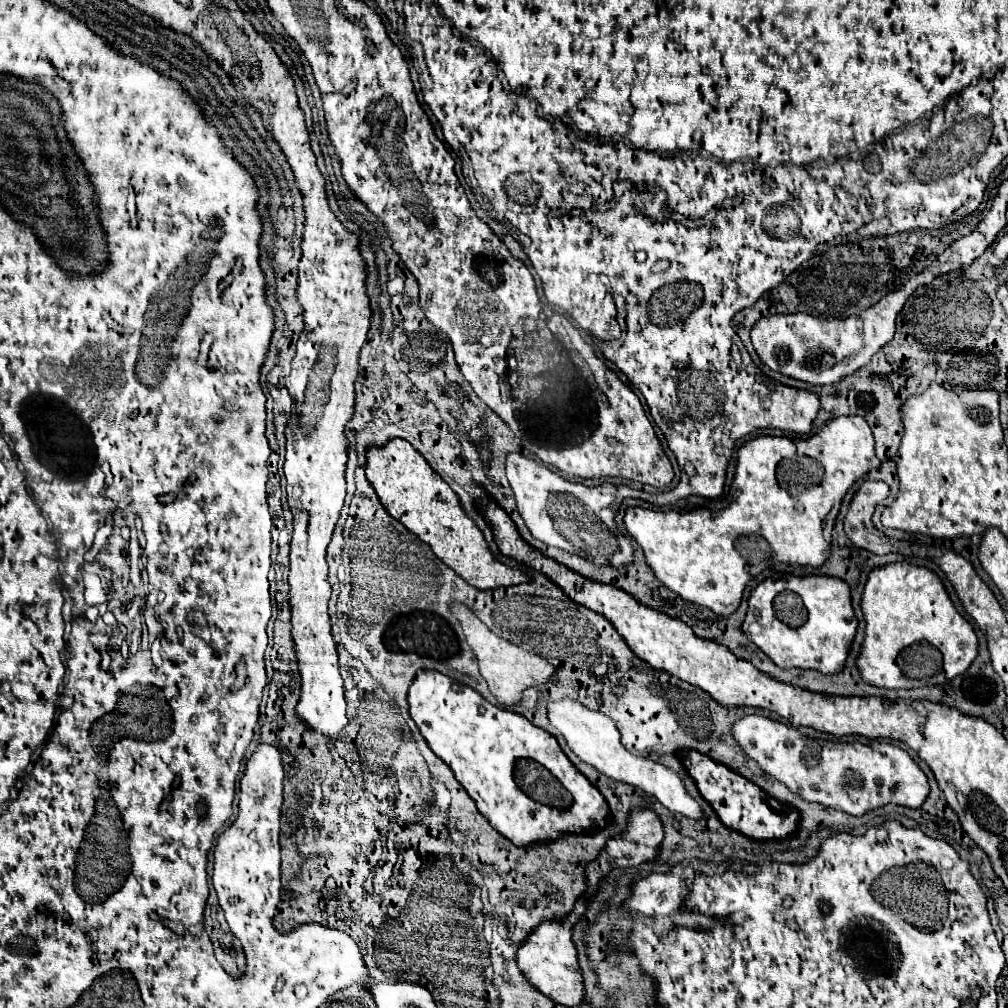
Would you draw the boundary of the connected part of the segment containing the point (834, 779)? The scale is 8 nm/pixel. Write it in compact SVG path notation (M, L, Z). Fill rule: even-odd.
M748 714L736 720L732 724L732 736L766 774L786 784L790 792L808 802L820 802L852 816L864 816L866 812L890 802L920 808L930 792L926 774L910 754L888 742L874 740L868 744L850 744L828 740L822 744L802 736L792 726L758 714Z

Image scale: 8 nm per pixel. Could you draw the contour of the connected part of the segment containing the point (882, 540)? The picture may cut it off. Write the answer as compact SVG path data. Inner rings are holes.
M866 480L854 494L846 518L844 518L844 532L846 536L864 550L886 554L888 552L888 536L884 536L872 524L872 510L878 502L888 498L890 486L882 480Z

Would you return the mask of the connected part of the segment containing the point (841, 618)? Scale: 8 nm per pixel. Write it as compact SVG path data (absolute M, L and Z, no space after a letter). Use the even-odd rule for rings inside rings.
M784 574L782 578L774 580L774 578L766 578L764 582L760 582L752 594L750 594L750 600L748 600L748 612L746 612L746 618L744 618L744 634L780 668L812 668L812 670L818 670L818 672L838 672L842 670L842 664L846 660L846 654L848 654L848 648L854 640L854 634L856 634L856 618L854 618L854 610L852 610L852 604L850 604L850 588L848 584L842 580L842 578L834 578L834 576L792 576L792 574Z

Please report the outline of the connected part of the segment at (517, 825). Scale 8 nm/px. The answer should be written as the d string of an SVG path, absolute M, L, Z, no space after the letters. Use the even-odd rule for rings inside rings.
M436 670L416 672L408 688L408 704L410 716L420 728L430 750L450 766L456 780L476 802L476 808L492 824L492 828L514 844L522 846L556 840L564 832L584 832L606 824L608 806L602 794L570 764L556 738L530 724L524 716L490 704L470 686L460 684Z

